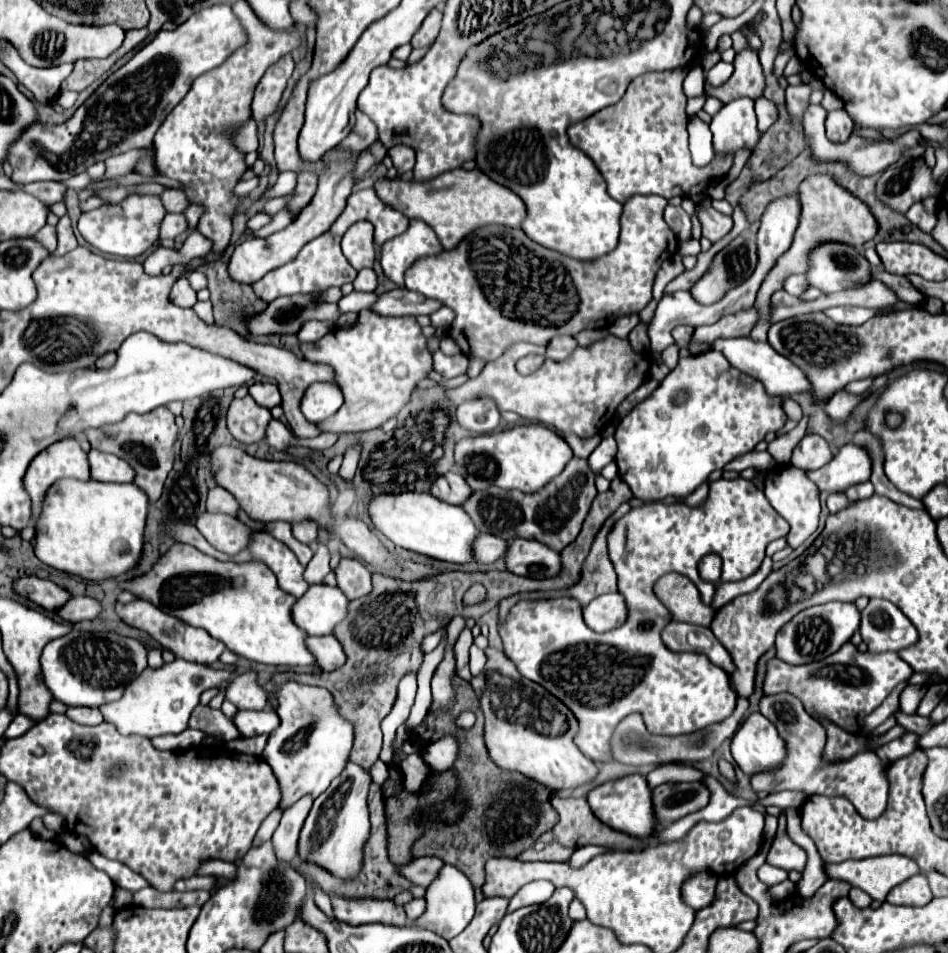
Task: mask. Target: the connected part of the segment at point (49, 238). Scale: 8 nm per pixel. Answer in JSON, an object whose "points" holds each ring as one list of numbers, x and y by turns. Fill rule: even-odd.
{"points":[[43,226,35,236,35,240,39,240,39,244,43,244,49,252,53,252,57,248,57,234,55,234,55,228,53,226]]}

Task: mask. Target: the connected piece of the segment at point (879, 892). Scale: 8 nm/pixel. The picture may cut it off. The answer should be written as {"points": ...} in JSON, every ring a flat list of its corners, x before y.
{"points":[[889,854,841,864,825,864,825,872,830,879,843,880,861,888,875,902,885,902,889,890,915,876,919,868,911,858]]}

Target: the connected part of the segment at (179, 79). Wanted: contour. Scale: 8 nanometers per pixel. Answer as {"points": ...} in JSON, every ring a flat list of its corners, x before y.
{"points":[[229,4,203,8,175,30,159,30,157,36,147,46,143,46,125,66,113,72,91,94,91,98,73,114,71,120,59,126,37,122,29,132,25,132,25,136,21,136,17,144,13,144,13,152,9,152,9,164,13,166,15,182,29,184,37,180,67,180,79,172,85,172,91,164,99,160,107,160,109,156,123,154,133,148,149,148,153,144,153,136,157,128,161,126,165,116,183,100,193,80,203,72,209,72,219,64,223,64,237,48,245,44,247,44,247,32,241,26,239,18,233,14]]}

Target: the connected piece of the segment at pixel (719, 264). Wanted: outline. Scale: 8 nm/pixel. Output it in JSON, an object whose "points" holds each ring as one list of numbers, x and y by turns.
{"points":[[737,236,721,252,715,254,707,272,691,286,691,296,703,304,711,306,719,302,725,292,743,284,757,266,757,246,753,240]]}

